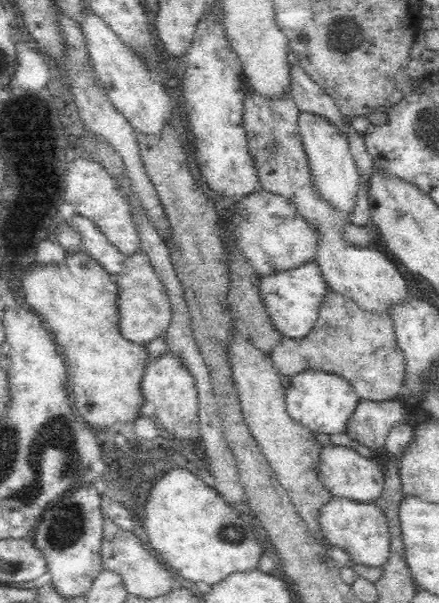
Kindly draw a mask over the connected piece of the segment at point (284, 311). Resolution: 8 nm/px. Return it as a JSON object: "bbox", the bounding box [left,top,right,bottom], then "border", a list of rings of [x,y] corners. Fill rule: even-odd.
{"bbox":[257,261,329,339],"border":[[[307,261],[301,267],[279,271],[271,277],[261,277],[257,295],[259,295],[259,301],[263,303],[265,315],[273,329],[287,339],[301,339],[303,335],[307,335],[307,331],[313,327],[317,319],[317,307],[325,287],[329,285],[321,279],[321,275],[317,273],[317,267],[313,267],[313,263]]]}

